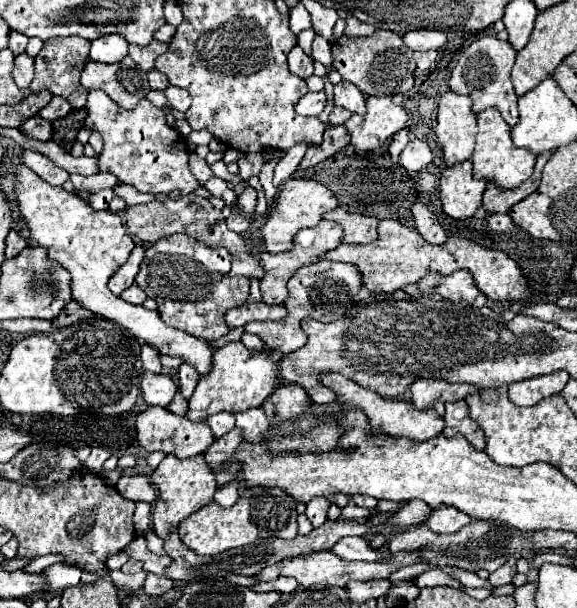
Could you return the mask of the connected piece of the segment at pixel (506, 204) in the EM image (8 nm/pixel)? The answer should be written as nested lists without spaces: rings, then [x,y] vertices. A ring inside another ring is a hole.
[[[552,153],[550,155],[540,155],[536,159],[532,177],[526,183],[522,183],[522,187],[518,187],[514,191],[494,191],[494,187],[488,187],[486,185],[486,191],[482,195],[482,209],[486,211],[486,215],[492,215],[492,213],[508,213],[512,209],[512,205],[516,205],[518,201],[522,201],[524,197],[528,197],[538,187],[542,167],[546,165],[546,161],[550,157],[552,157]]]

